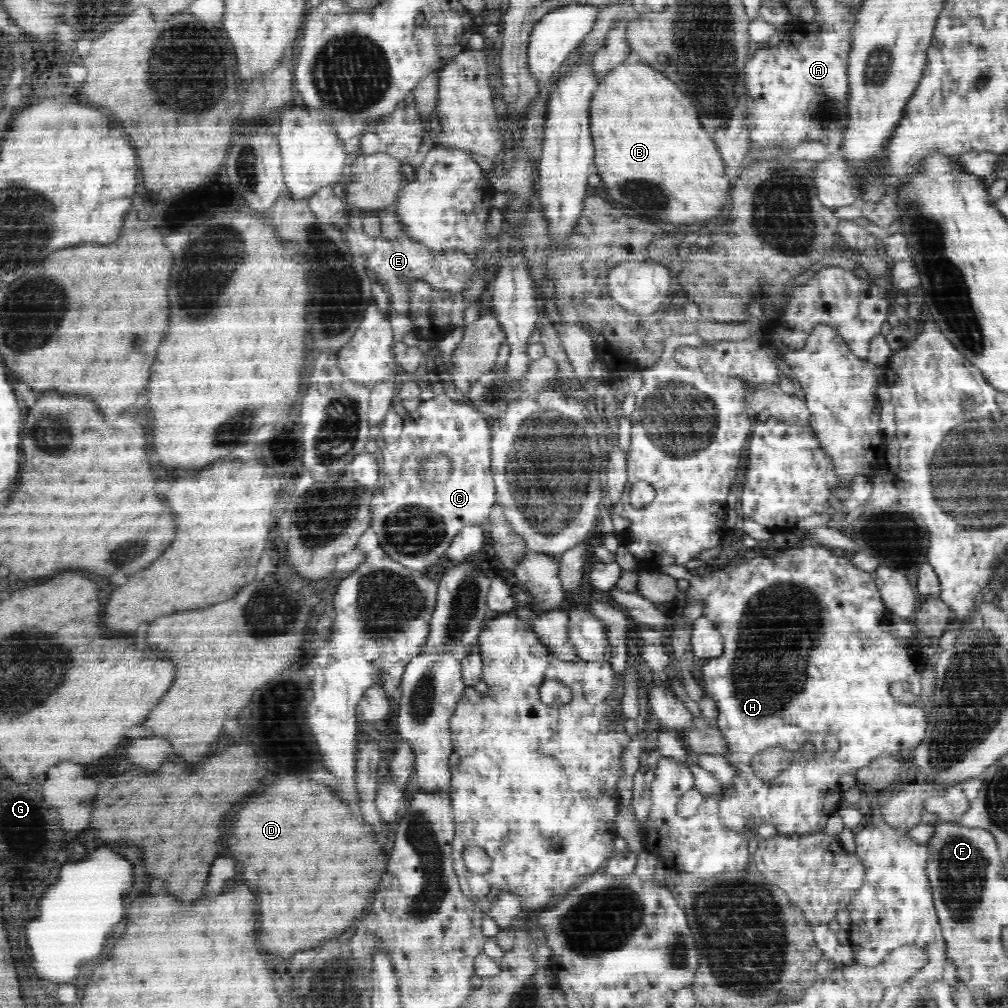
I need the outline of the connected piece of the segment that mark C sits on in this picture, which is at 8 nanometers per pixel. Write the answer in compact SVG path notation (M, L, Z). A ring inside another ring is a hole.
M444 394L420 401L414 412L406 414L408 420L420 422L406 422L404 434L396 442L380 445L380 452L384 452L380 454L384 460L380 480L384 500L372 508L372 530L387 556L418 572L436 564L466 526L487 527L491 508L497 503L490 476L488 422L472 406L460 404L467 402L465 399L452 400ZM432 453L446 453L450 459L452 474L446 482L422 482L418 478L420 458Z

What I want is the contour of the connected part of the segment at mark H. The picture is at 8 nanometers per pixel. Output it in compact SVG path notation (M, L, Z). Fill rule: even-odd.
M803 543L794 548L794 562L792 564L782 562L782 560L778 562L775 557L764 558L764 556L752 558L748 562L742 562L742 560L735 562L735 560L732 560L732 564L724 566L722 570L716 570L716 572L712 572L708 576L702 576L702 578L693 576L689 582L690 588L687 589L686 600L690 602L690 605L692 602L700 602L703 605L703 616L716 625L724 643L724 652L720 654L719 658L706 661L702 668L702 680L704 681L702 689L704 689L704 693L711 695L719 703L719 715L716 718L716 725L722 731L722 735L724 735L724 739L728 743L728 752L724 755L724 759L736 767L736 775L730 780L730 784L724 784L721 790L724 793L724 798L720 806L720 815L722 815L722 819L728 827L735 831L742 831L746 835L748 844L757 845L761 840L761 836L757 833L760 824L773 824L777 829L777 834L780 835L801 835L822 830L820 820L824 815L822 809L824 808L825 796L830 791L840 791L838 779L842 774L855 774L858 768L866 766L869 762L877 759L878 756L894 756L894 752L901 752L904 755L906 754L904 750L917 747L924 740L926 724L928 724L926 722L928 710L924 709L924 707L912 706L912 704L900 704L900 701L896 701L896 698L890 693L890 686L894 682L898 682L898 680L906 680L910 684L912 694L920 698L922 670L928 667L926 666L928 661L921 653L914 652L908 646L902 644L902 639L890 634L888 628L890 628L892 618L887 616L887 608L881 600L873 572L854 566L847 557L836 556L836 552L832 552L828 548ZM828 734L836 736L838 742L840 742L840 748L838 748L838 752L834 753L834 756L830 756L828 751L824 749L824 740L826 740ZM805 742L814 744L814 755L805 755L803 752L802 754L798 752L800 746ZM770 746L780 746L780 748L786 748L786 750L794 750L796 756L792 760L792 766L789 766L784 772L780 772L774 780L764 782L764 780L758 780L754 776L752 758L754 758L754 754L758 754L760 750L766 750ZM750 818L753 818L755 827L747 830L746 826Z

